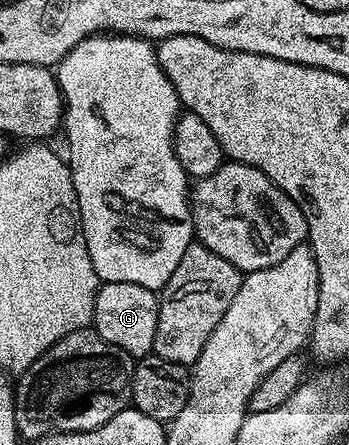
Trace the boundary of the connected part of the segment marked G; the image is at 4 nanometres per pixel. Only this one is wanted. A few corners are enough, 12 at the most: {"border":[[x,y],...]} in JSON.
{"border":[[98,286],[91,327],[131,356],[153,350],[158,292]]}

